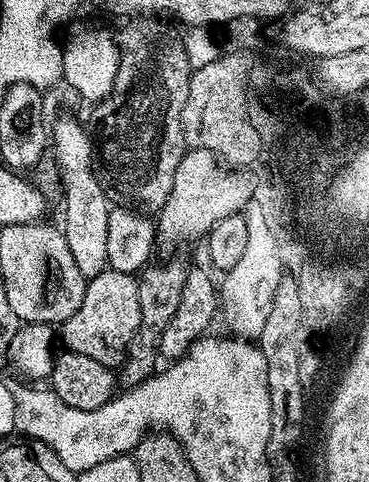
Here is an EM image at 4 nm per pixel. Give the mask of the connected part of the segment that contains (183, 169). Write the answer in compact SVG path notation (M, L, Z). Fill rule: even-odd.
M196 147L187 150L180 165L176 165L172 193L156 215L157 246L170 251L189 239L205 240L218 222L239 214L251 199L248 179L241 178L238 170L227 167L208 149Z

